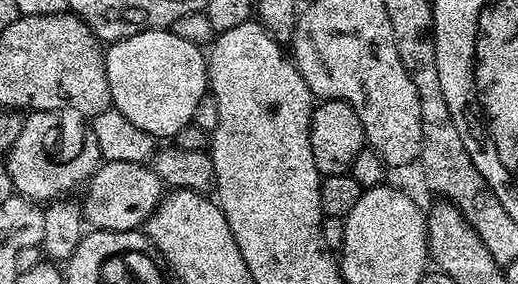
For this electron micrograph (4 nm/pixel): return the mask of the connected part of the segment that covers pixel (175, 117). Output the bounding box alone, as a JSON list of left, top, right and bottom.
[105,29,209,141]

